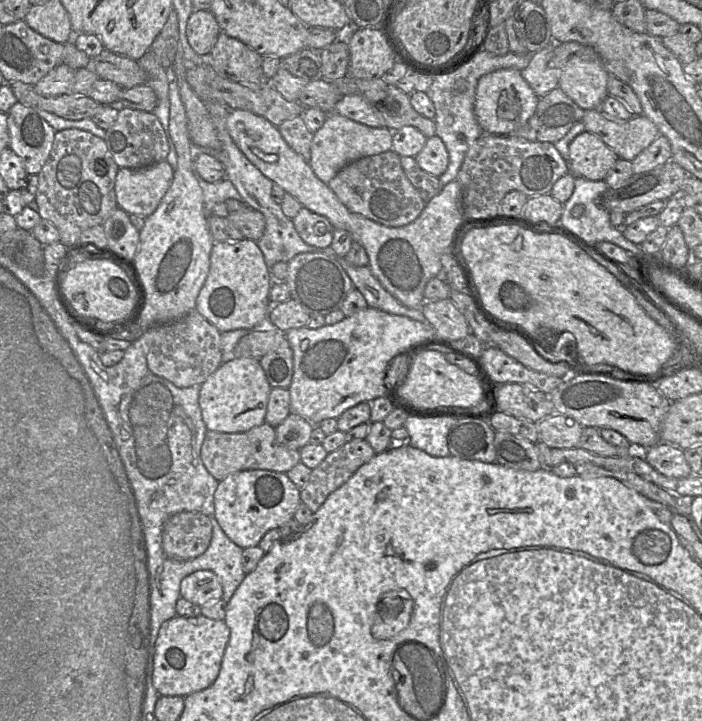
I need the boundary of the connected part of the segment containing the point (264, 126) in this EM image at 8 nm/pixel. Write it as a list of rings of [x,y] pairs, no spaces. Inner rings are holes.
[[[230,109],[226,125],[234,143],[264,176],[283,188],[286,193],[295,197],[303,207],[318,215],[326,217],[334,229],[342,229],[349,232],[353,241],[360,243],[365,248],[369,258],[368,266],[373,275],[389,293],[406,307],[413,309],[422,308],[426,302],[424,298],[425,286],[440,272],[442,268],[441,256],[444,253],[448,253],[450,256],[449,244],[453,232],[461,219],[462,191],[457,180],[453,180],[446,184],[438,195],[426,203],[422,213],[415,221],[402,227],[387,227],[348,210],[329,188],[328,184],[323,183],[315,175],[309,162],[306,162],[299,154],[289,147],[281,136],[278,127],[274,126],[264,117],[249,111]]]

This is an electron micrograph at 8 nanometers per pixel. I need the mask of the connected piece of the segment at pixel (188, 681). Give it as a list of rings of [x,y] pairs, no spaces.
[[[176,615],[162,623],[154,645],[152,683],[160,696],[187,697],[211,686],[218,677],[230,631],[224,620]]]

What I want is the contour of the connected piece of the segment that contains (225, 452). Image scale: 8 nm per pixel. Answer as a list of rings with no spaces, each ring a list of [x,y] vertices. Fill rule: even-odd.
[[[268,423],[243,433],[219,433],[208,430],[201,448],[201,459],[207,471],[217,480],[244,470],[271,470],[286,473],[300,462],[300,451],[278,443],[276,430]]]

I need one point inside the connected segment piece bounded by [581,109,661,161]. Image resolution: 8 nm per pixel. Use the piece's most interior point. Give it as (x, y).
(627, 139)

